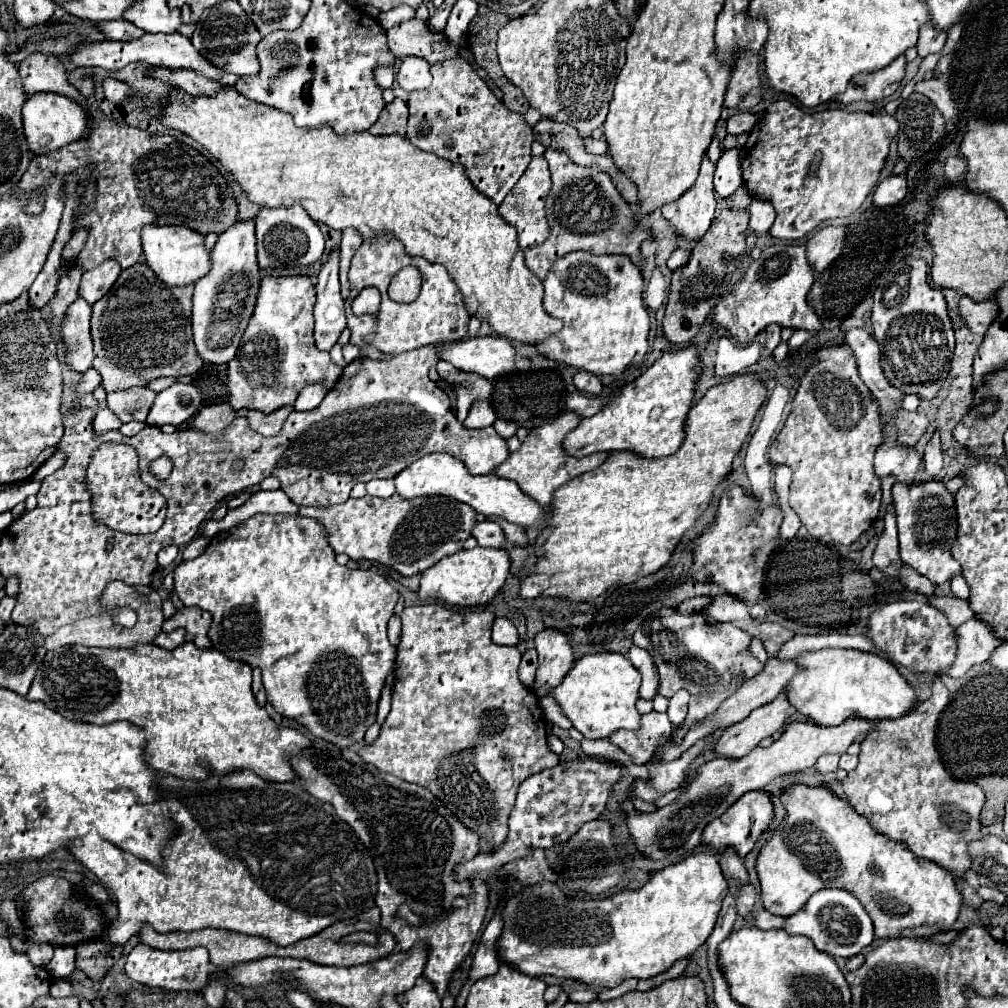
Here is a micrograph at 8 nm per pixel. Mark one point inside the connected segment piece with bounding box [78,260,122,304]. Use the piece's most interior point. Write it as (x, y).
(95, 283)

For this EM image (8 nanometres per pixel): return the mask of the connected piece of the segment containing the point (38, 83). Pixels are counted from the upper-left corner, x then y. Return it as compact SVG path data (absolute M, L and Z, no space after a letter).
M44 52L30 54L22 60L22 64L18 64L18 72L22 76L22 86L28 96L38 92L58 92L86 106L86 98L80 96L74 86L70 86L66 78L66 68L58 60L58 56Z

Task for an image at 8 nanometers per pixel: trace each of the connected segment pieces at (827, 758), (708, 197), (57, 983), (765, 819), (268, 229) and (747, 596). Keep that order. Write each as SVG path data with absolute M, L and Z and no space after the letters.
M824 754L824 756L820 756L820 758L818 758L816 768L818 768L822 774L834 772L834 770L838 770L838 760L840 760L840 756L838 756L838 754Z
M704 156L702 166L700 166L700 174L698 180L694 182L694 186L684 194L684 198L678 198L678 202L666 204L662 208L662 218L666 218L674 230L674 234L682 236L684 240L696 242L700 240L706 230L710 228L712 220L714 220L714 210L716 210L716 198L714 198L714 186L712 186L712 176L714 176L714 164L708 160L708 156Z
M54 980L52 986L50 986L50 996L62 998L62 996L72 996L72 994L74 994L72 984L66 982L66 980Z
M752 790L752 792L746 792L742 798L738 798L734 802L734 806L730 806L722 816L714 818L706 826L706 830L702 834L702 844L714 848L718 854L724 854L728 848L734 848L738 856L746 856L754 848L756 840L768 828L770 822L772 822L772 802L770 802L770 796L766 792Z
M298 204L262 208L256 216L256 238L258 238L258 266L260 268L308 266L316 262L324 252L324 236L320 232L320 226Z
M730 484L722 492L714 520L696 536L692 548L690 576L698 582L712 582L724 588L726 594L740 598L748 604L756 604L762 596L764 568L770 554L782 544L780 524L784 512L776 504L764 506L754 498L750 490L738 484Z

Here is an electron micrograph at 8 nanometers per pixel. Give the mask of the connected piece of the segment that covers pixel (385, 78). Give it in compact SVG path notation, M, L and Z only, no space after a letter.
M378 66L374 70L374 80L376 84L386 90L386 88L392 88L392 82L394 82L394 74L396 74L396 66Z

